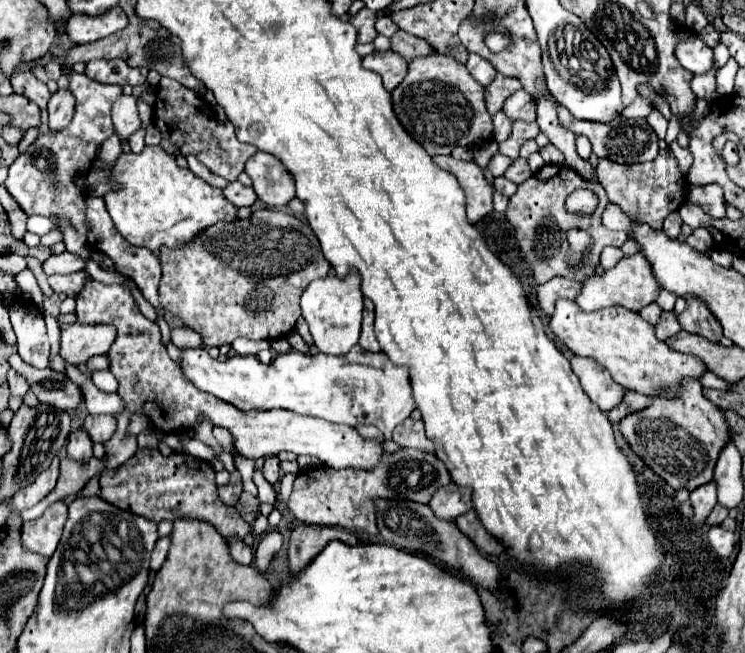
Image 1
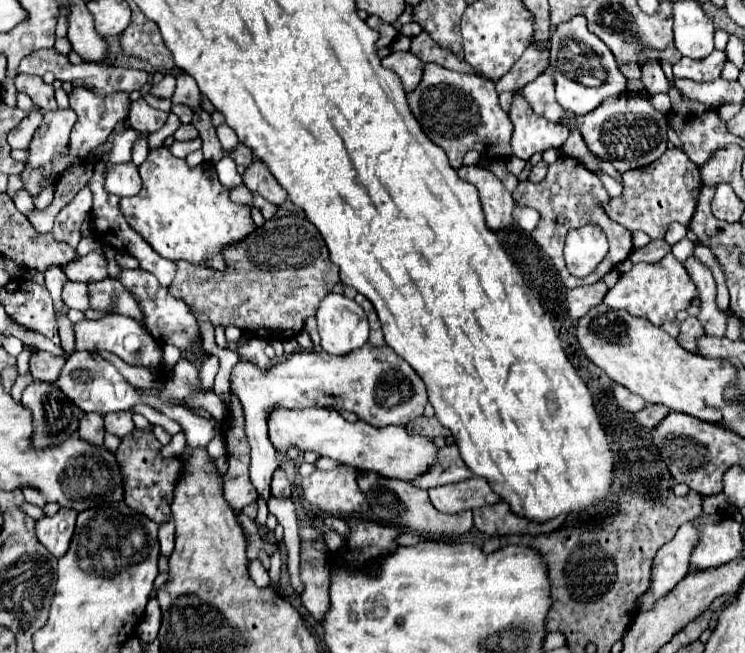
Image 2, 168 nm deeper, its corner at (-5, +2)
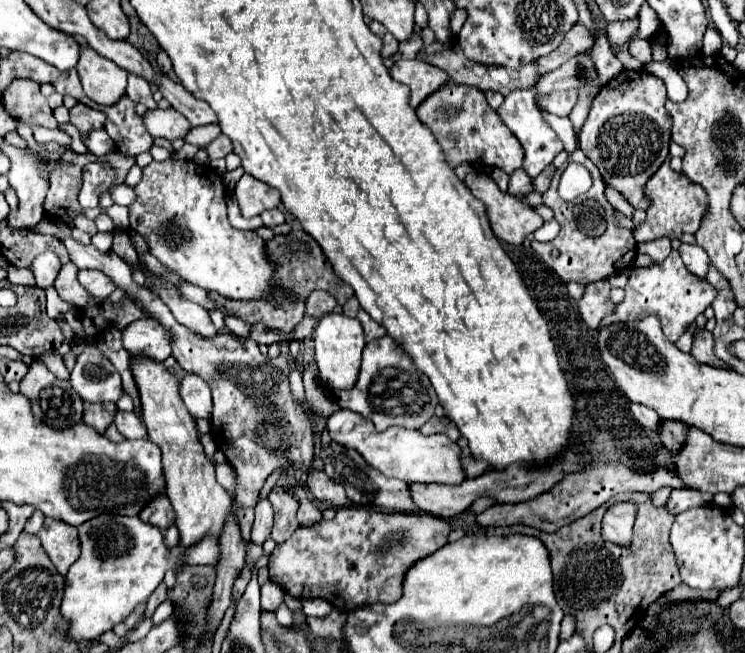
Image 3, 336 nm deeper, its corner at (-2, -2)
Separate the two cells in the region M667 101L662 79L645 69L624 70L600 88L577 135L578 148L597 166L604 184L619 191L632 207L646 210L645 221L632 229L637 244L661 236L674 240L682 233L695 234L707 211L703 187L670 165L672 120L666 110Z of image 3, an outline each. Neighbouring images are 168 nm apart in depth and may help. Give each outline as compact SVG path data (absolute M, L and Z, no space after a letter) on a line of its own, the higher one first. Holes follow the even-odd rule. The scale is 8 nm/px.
M645 69L624 70L600 88L591 104L586 121L577 135L578 148L581 148L583 154L597 166L603 176L604 184L619 191L621 196L636 209L647 209L648 200L644 197L646 181L656 173L669 156L672 120L666 110L667 101L665 83L662 79Z
M667 156L667 160L646 181L644 197L648 200L647 217L643 223L632 229L632 235L637 244L654 241L661 236L667 236L674 240L679 238L682 233L695 234L707 211L708 198L703 187L690 181L682 172L674 171L670 165L671 158L671 156Z

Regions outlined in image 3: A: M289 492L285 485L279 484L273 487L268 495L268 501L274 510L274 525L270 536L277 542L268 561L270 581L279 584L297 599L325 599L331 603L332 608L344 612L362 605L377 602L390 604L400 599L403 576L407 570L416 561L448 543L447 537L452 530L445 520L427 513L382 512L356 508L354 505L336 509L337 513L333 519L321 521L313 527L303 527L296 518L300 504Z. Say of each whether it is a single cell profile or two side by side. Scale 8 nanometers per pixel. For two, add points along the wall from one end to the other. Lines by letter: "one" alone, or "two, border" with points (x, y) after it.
A: two, border (299, 525), (288, 538), (277, 544)

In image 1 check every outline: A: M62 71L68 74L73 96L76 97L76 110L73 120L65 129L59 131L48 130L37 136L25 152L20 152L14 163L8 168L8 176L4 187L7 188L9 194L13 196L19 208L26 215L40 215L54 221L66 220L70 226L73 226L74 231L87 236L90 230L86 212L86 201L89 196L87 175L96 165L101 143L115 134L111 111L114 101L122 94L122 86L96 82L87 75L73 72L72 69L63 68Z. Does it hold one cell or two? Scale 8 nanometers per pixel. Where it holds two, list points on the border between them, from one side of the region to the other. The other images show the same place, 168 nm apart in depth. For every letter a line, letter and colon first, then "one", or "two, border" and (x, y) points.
A: one

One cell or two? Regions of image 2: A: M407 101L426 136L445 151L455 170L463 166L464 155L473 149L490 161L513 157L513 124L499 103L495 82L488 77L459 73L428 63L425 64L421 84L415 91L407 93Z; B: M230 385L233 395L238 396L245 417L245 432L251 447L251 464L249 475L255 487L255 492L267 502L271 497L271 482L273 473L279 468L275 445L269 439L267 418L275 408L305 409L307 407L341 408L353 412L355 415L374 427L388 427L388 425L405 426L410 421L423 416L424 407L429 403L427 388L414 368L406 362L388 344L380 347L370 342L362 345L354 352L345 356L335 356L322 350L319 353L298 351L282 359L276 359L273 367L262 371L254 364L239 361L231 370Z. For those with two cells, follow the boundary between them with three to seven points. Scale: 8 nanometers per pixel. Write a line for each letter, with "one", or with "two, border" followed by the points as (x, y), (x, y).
A: one
B: one

